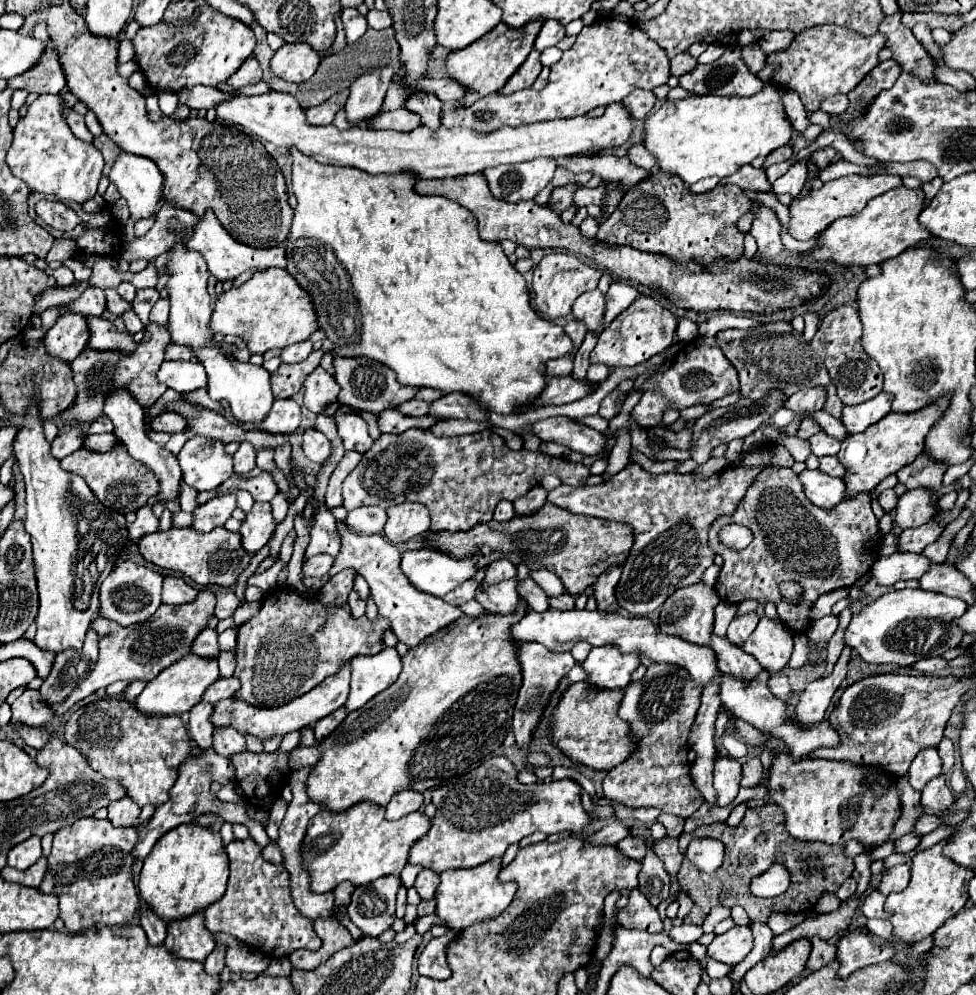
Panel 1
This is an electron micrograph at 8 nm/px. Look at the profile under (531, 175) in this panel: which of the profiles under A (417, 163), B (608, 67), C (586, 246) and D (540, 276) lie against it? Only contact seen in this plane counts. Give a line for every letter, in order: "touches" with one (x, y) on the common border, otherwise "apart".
A: touches (520, 162)
B: apart
C: touches (499, 197)
D: apart

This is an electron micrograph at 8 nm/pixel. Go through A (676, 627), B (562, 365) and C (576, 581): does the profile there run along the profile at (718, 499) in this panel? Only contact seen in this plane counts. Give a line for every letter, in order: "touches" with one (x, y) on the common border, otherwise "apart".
A: touches (677, 589)
B: apart
C: touches (602, 519)

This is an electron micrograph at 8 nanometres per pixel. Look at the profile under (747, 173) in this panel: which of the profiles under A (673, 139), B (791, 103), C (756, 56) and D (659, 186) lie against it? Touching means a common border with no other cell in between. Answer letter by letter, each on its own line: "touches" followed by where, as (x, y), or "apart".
A: touches (735, 171)
B: apart
C: apart
D: touches (733, 184)

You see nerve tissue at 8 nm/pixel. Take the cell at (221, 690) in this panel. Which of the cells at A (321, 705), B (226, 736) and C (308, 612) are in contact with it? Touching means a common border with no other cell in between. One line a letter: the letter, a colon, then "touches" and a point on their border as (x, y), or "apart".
A: touches (223, 698)
B: apart
C: touches (239, 682)

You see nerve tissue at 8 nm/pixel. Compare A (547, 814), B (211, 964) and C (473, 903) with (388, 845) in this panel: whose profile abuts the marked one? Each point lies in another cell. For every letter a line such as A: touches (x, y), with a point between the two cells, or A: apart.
A: touches (417, 840)
B: apart
C: apart

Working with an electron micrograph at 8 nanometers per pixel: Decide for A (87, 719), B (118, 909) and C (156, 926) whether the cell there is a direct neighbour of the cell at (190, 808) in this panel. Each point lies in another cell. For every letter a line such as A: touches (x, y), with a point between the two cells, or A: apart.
A: touches (174, 782)
B: touches (135, 844)
C: apart

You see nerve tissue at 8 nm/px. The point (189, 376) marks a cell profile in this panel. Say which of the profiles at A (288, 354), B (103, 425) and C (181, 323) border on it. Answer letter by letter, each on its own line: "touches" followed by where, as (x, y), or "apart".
A: apart
B: apart
C: touches (204, 369)

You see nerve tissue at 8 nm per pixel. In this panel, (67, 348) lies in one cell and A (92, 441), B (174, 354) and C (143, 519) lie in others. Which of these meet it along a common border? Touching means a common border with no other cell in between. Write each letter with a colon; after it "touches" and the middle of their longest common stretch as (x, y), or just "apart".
A: apart
B: apart
C: apart

